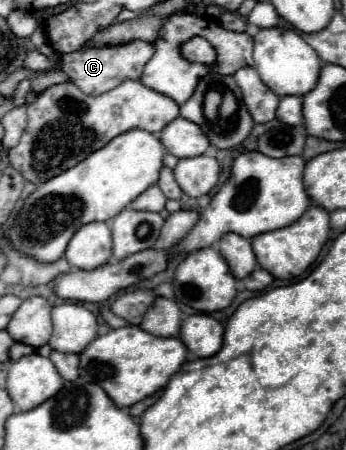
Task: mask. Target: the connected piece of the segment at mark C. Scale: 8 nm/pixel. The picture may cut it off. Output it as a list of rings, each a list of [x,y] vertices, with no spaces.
[[[131,41],[131,43],[107,45],[107,47],[87,47],[87,45],[83,45],[73,53],[53,53],[53,55],[45,55],[45,53],[35,49],[35,51],[29,51],[25,55],[23,67],[31,69],[31,71],[37,71],[37,73],[59,69],[83,93],[103,95],[103,93],[119,87],[119,83],[123,83],[127,79],[139,79],[141,73],[143,73],[143,67],[147,65],[147,61],[151,59],[153,53],[155,53],[153,43],[147,43],[147,41]]]

